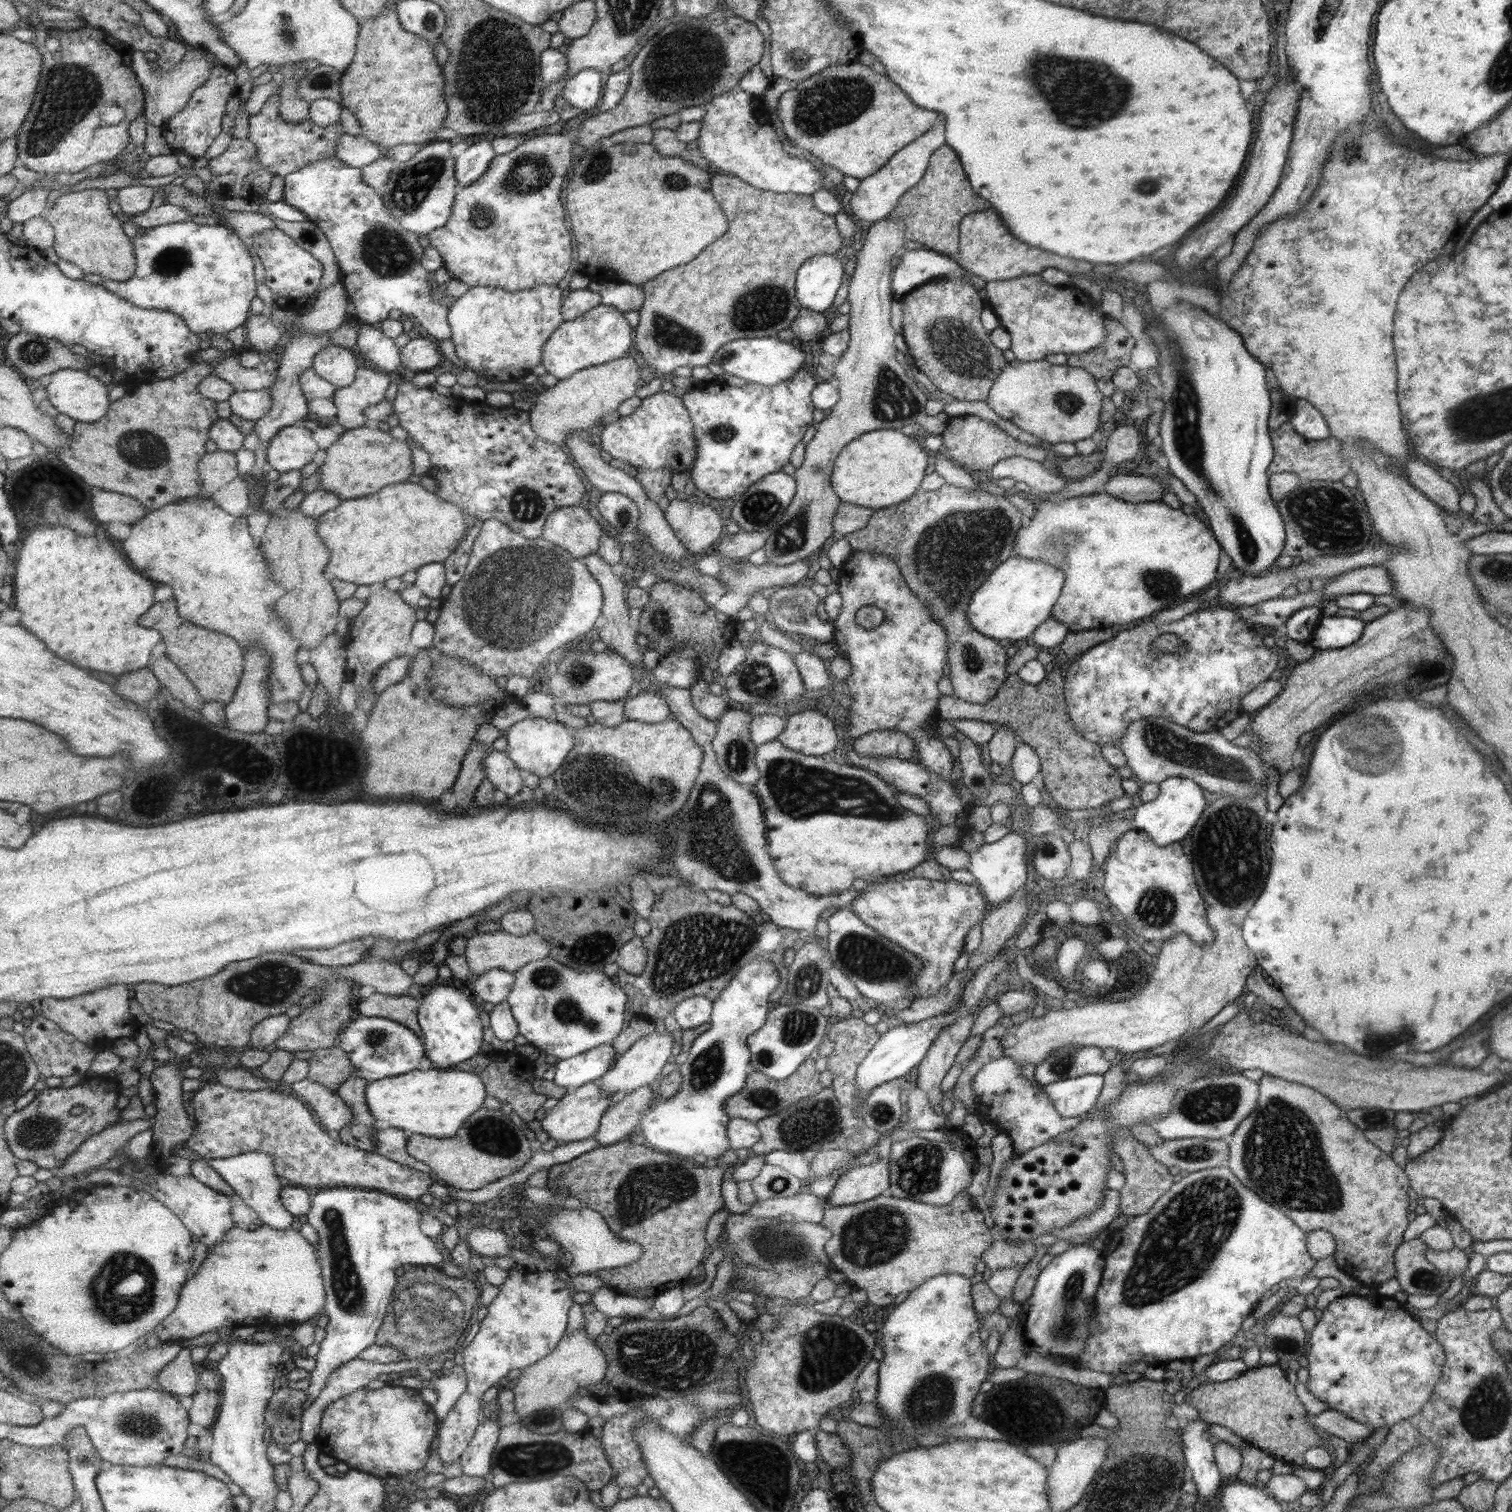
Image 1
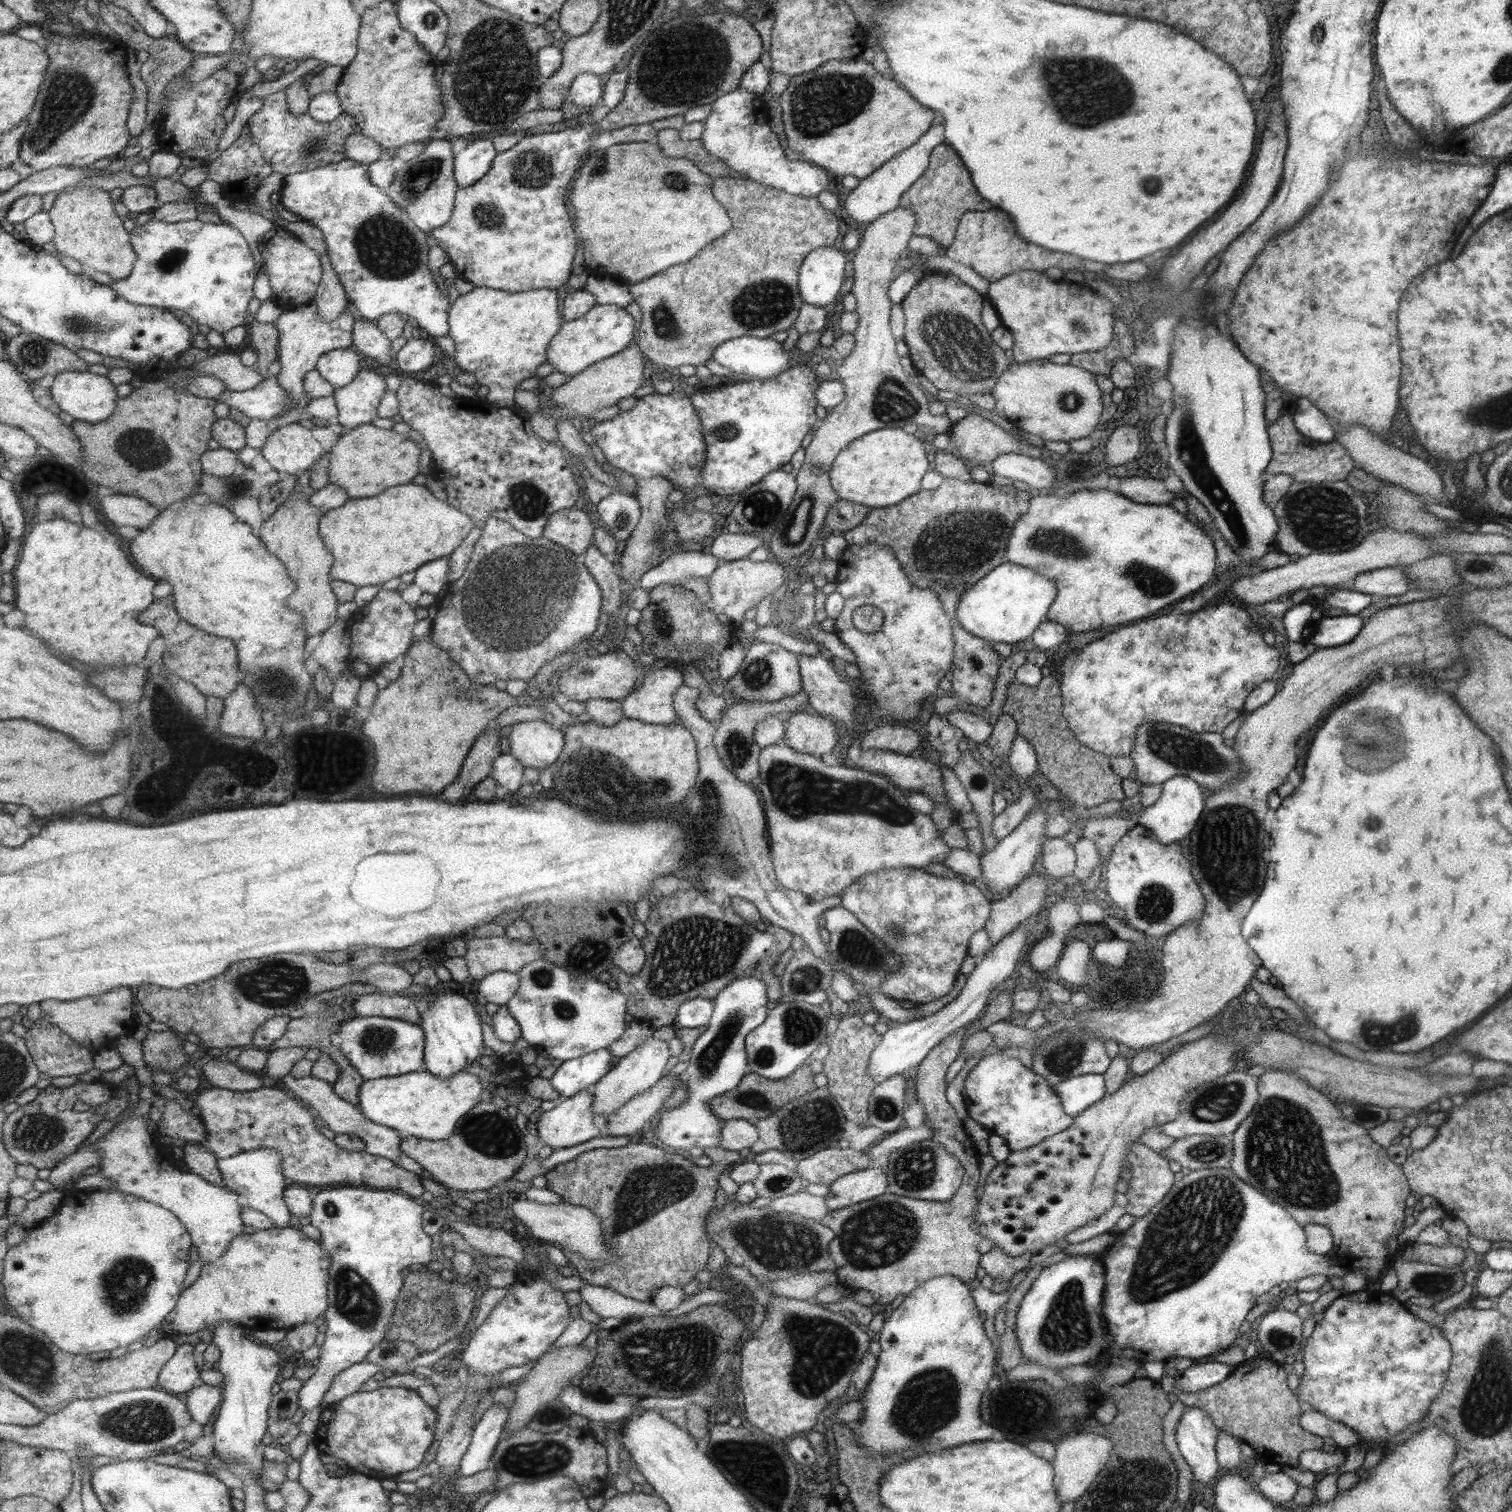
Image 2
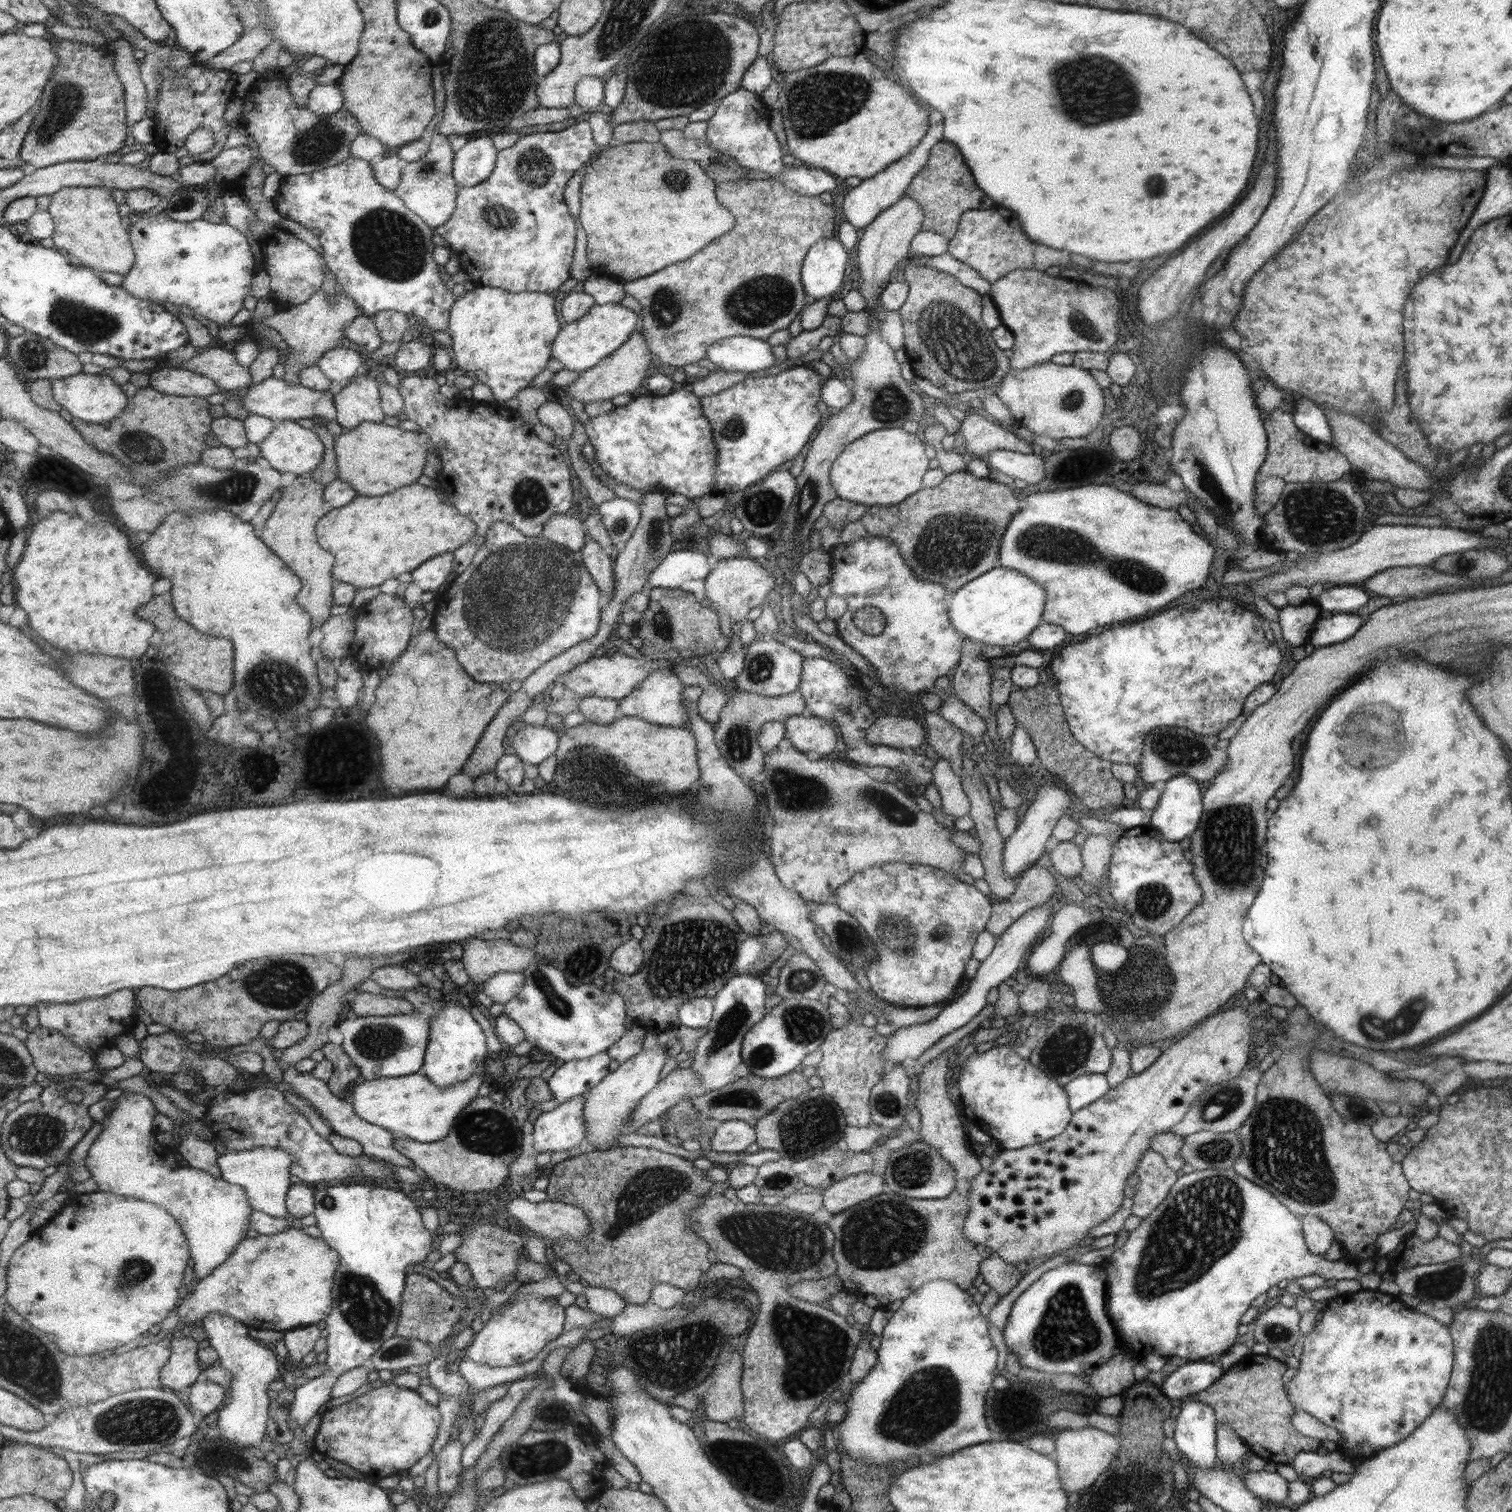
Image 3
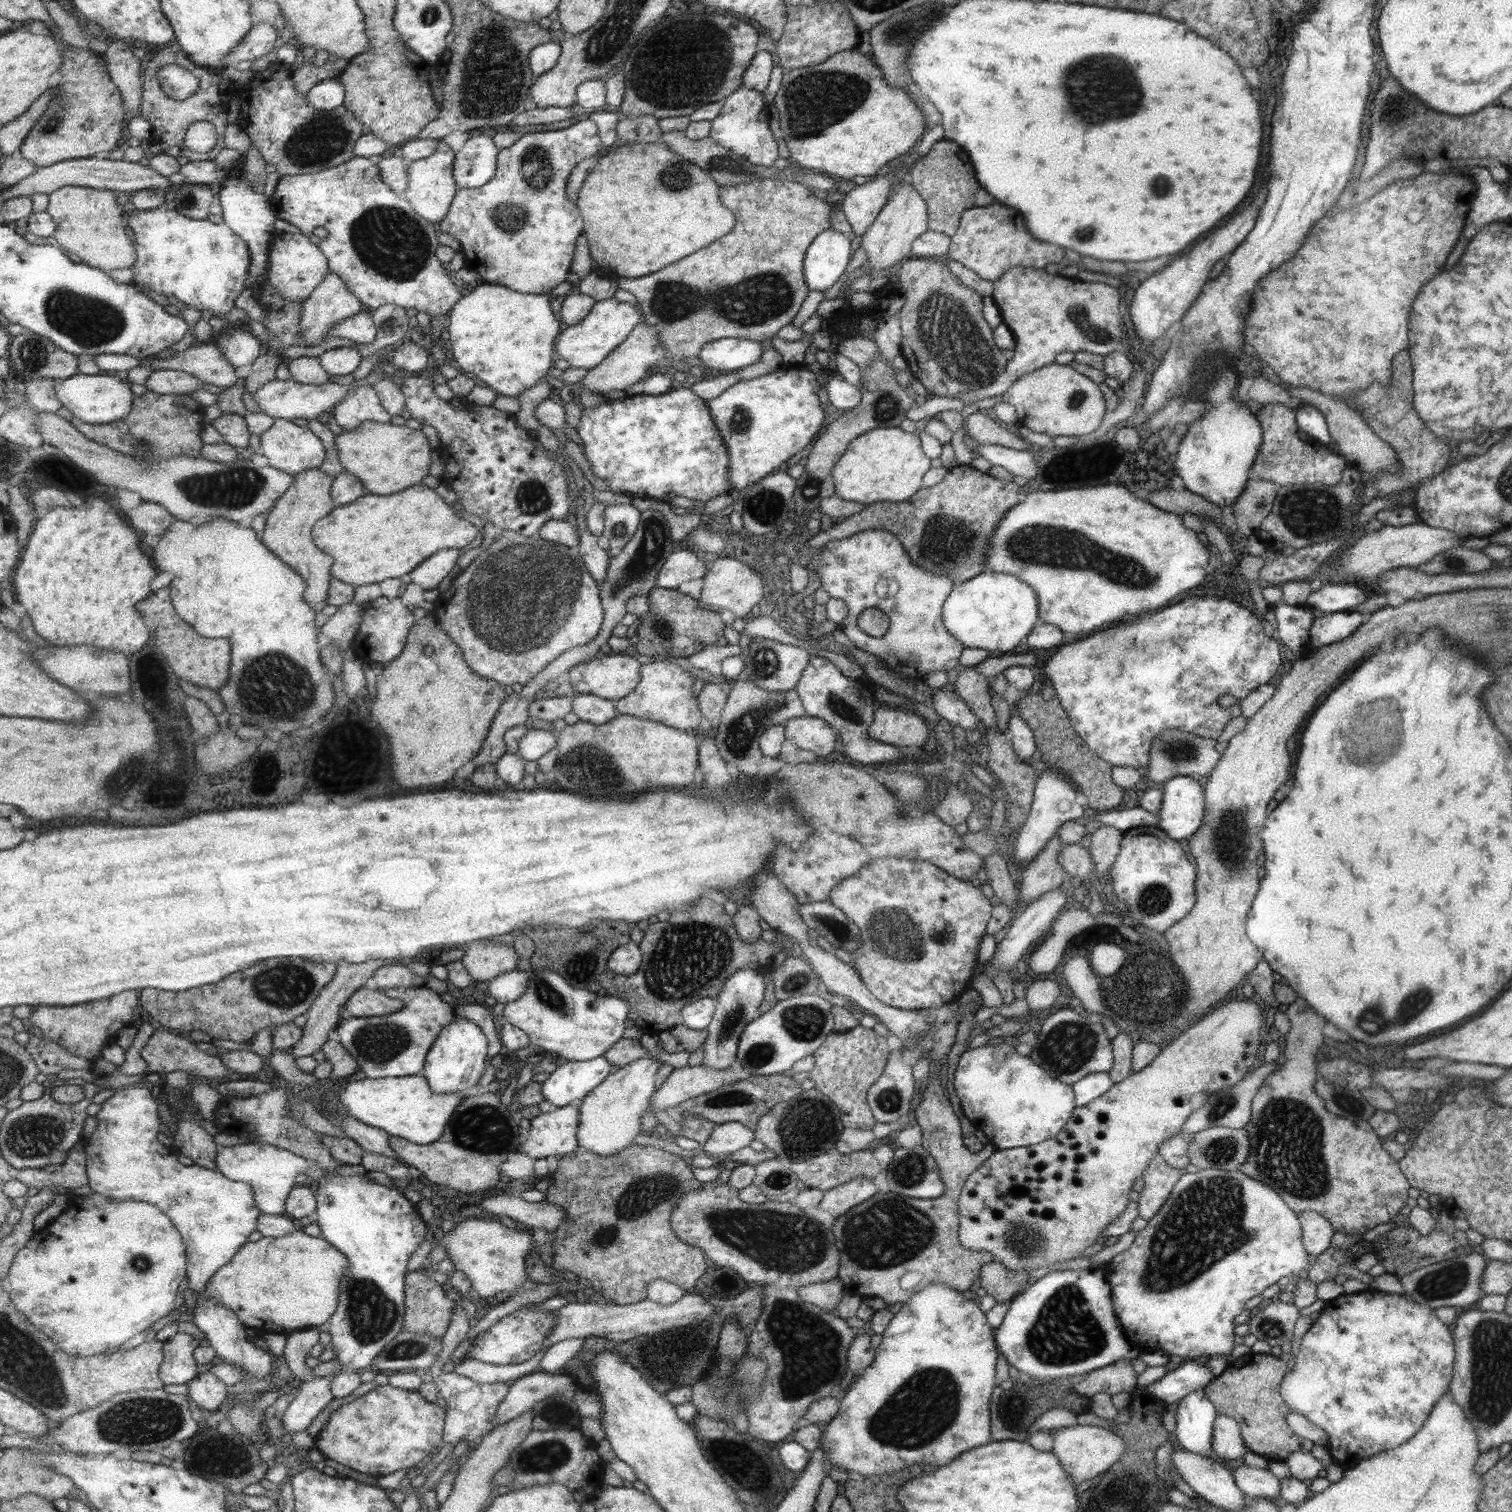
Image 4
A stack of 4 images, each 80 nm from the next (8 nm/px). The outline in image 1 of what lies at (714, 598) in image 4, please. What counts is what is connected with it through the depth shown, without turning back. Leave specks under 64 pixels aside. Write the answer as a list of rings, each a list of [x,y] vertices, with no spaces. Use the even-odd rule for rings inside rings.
[[[743,559],[738,566],[738,571],[733,569],[730,570],[729,567],[723,567],[720,570],[717,578],[721,582],[721,586],[727,590],[723,595],[716,600],[717,608],[721,614],[725,614],[727,618],[734,621],[737,618],[737,612],[741,608],[747,607],[747,602],[751,595],[756,594],[757,592],[763,593],[765,589],[776,589],[780,587],[789,587],[792,584],[800,583],[802,579],[806,579],[807,574],[807,565],[803,561],[797,560],[791,564],[785,566],[775,566],[770,562],[765,561],[762,565],[754,565],[749,563],[749,561]]]

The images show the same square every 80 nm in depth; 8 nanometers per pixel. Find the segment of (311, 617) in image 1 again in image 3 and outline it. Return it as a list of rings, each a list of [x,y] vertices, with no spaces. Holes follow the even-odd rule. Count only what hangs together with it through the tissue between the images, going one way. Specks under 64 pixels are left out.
[[[310,475],[297,476],[292,485],[282,489],[281,500],[275,506],[274,513],[261,534],[269,548],[284,559],[304,582],[297,602],[312,614],[312,622],[321,622],[320,628],[333,616],[331,608],[336,605],[333,598],[335,578],[332,571],[336,565],[336,555],[325,550],[316,535],[318,522],[332,510],[324,497],[326,487],[327,485],[317,482]]]

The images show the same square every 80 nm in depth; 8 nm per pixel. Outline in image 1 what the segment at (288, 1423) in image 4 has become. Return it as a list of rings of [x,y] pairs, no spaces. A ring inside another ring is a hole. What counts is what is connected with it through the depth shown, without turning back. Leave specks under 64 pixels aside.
[[[351,1187],[335,1188],[335,1189],[321,1189],[312,1201],[312,1210],[307,1215],[307,1221],[317,1232],[320,1240],[318,1241],[318,1253],[319,1253],[319,1262],[321,1262],[321,1268],[323,1268],[324,1274],[324,1283],[326,1289],[328,1290],[327,1304],[324,1308],[324,1314],[328,1316],[329,1322],[326,1327],[327,1336],[325,1341],[321,1343],[320,1353],[316,1356],[316,1367],[312,1370],[312,1375],[310,1376],[310,1385],[307,1389],[308,1398],[311,1400],[317,1400],[321,1393],[324,1392],[324,1388],[328,1385],[329,1377],[332,1376],[334,1372],[337,1372],[338,1368],[341,1368],[347,1362],[351,1362],[356,1358],[360,1358],[360,1354],[365,1352],[370,1346],[376,1344],[377,1336],[379,1336],[379,1330],[383,1326],[383,1322],[388,1316],[388,1312],[392,1306],[393,1300],[395,1299],[395,1294],[397,1293],[397,1288],[401,1277],[397,1276],[397,1270],[399,1268],[405,1268],[407,1266],[415,1265],[430,1265],[437,1268],[443,1266],[443,1256],[441,1252],[437,1250],[435,1246],[435,1241],[429,1236],[426,1236],[422,1228],[422,1218],[423,1215],[419,1212],[418,1204],[413,1201],[407,1202],[403,1197],[398,1197],[397,1195],[391,1195],[381,1191],[372,1191]]]

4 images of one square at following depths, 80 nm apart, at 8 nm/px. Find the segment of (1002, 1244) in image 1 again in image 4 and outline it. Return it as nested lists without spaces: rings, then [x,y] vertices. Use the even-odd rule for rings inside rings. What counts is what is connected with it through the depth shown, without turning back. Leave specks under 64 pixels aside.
[[[989,1262],[980,1269],[980,1287],[996,1303],[1008,1302],[1021,1293],[1028,1282],[1025,1271],[1009,1271],[1004,1264]]]

